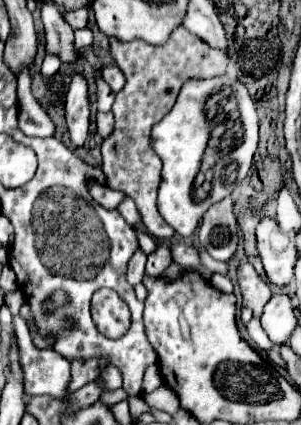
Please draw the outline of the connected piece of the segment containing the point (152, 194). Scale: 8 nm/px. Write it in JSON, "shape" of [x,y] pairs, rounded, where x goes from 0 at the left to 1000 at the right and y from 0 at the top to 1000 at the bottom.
{"shape":[[[608,64],[581,68],[581,78],[568,78],[561,96],[542,111],[488,106],[482,96],[429,96],[422,106],[369,96],[369,125],[422,195],[402,219],[389,219],[389,233],[375,242],[382,308],[336,341],[336,398],[369,445],[409,449],[449,473],[482,544],[522,562],[568,562],[581,544],[542,520],[522,496],[535,374],[502,341],[502,299],[575,256],[615,191],[741,176],[754,167],[761,139],[741,134],[741,125],[688,111],[681,96],[661,96],[661,87],[621,78],[621,68]]]}

